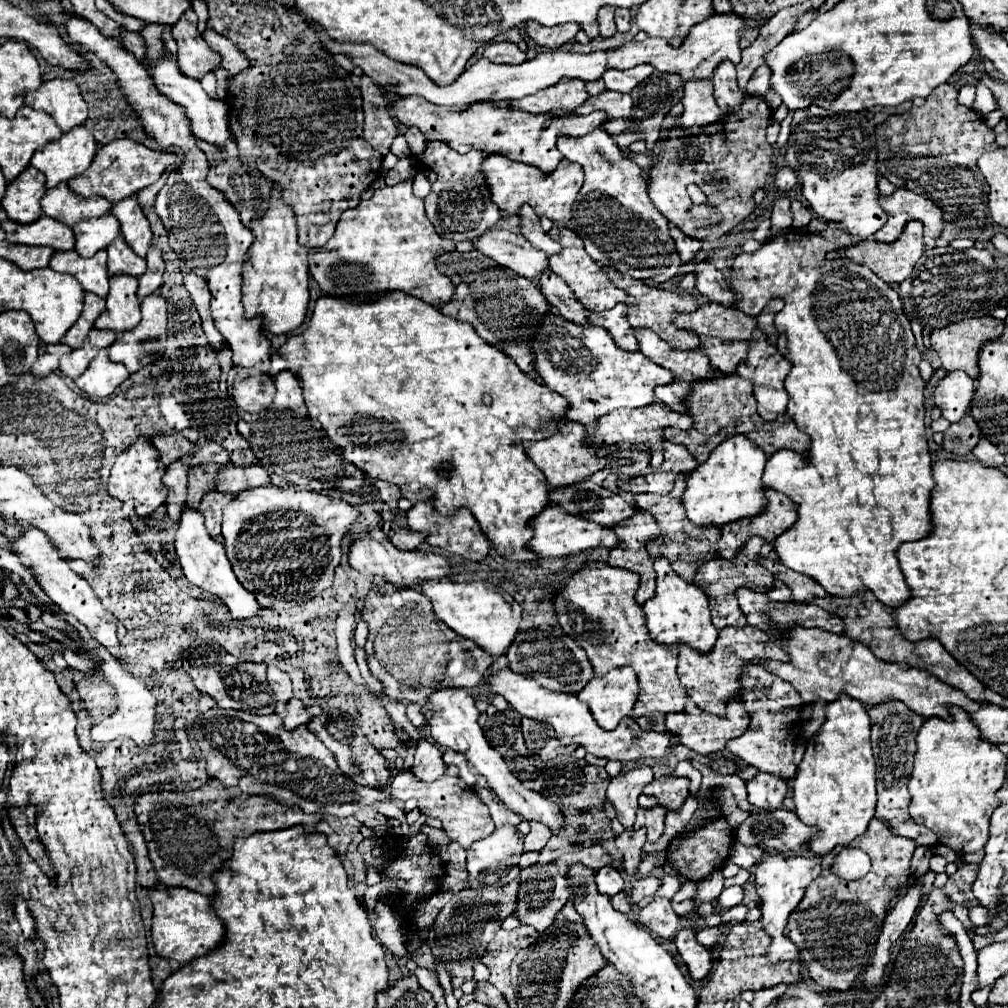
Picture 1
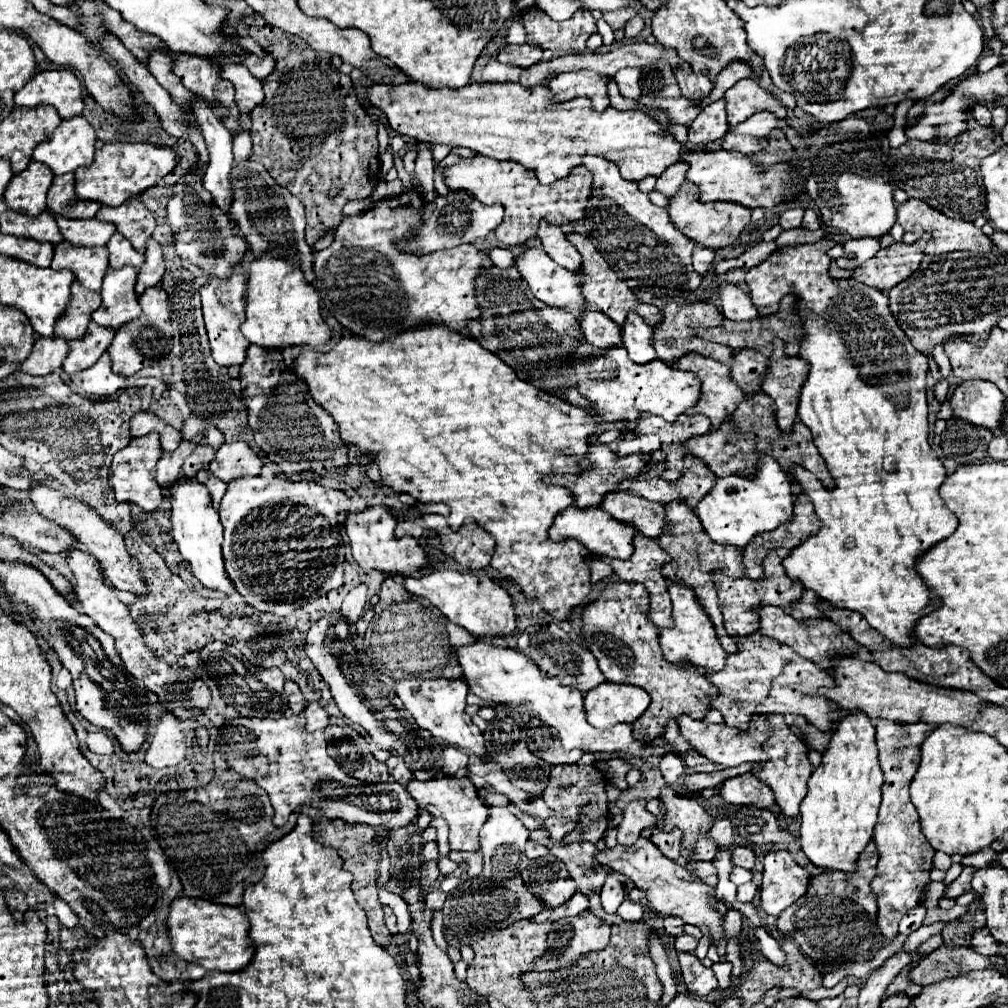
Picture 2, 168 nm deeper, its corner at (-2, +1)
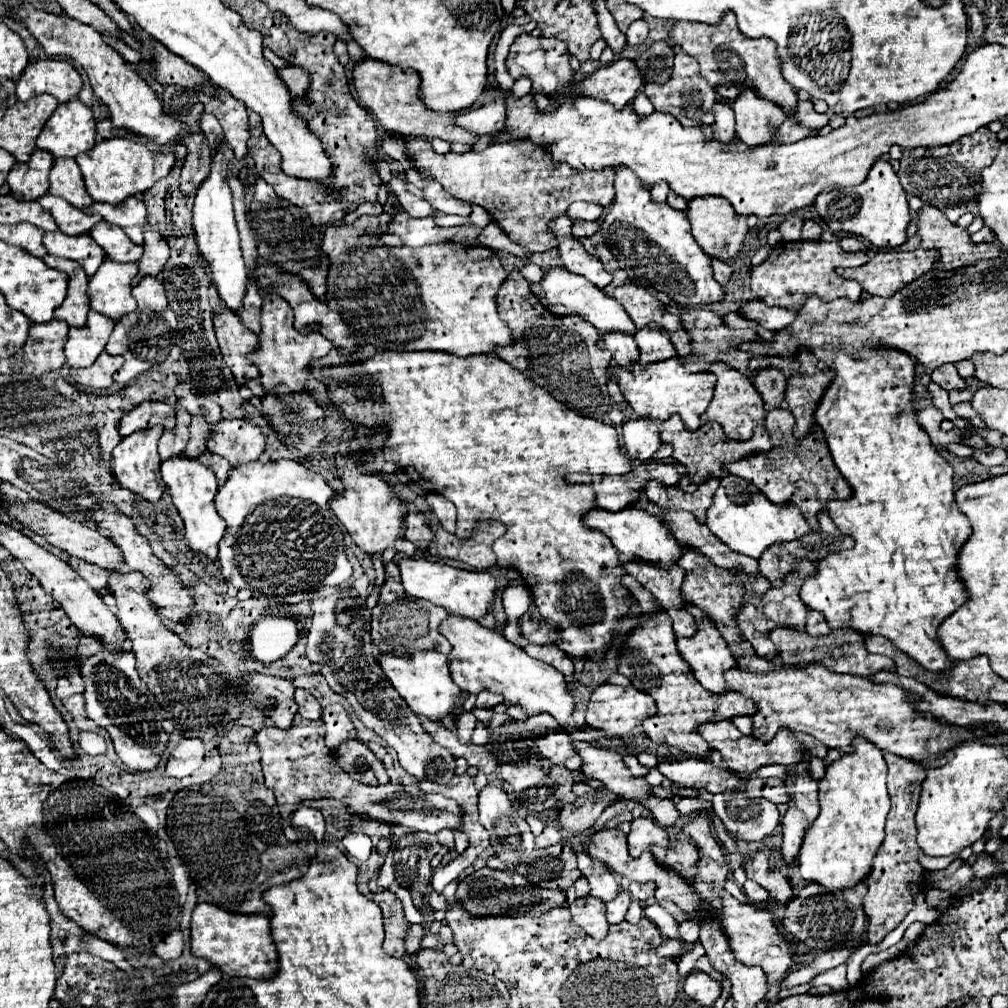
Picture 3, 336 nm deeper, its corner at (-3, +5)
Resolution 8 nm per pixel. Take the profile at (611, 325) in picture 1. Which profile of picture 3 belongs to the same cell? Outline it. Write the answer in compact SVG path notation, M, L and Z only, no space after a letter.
M651 327L639 329L635 333L635 341L637 341L639 351L641 351L641 359L639 359L641 365L665 361L665 359L671 359L671 357L677 355L669 335L665 335L659 329L651 329Z

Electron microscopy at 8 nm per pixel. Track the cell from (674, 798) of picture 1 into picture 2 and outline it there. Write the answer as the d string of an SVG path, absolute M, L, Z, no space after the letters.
M666 787L660 795L664 803L664 829L670 831L672 827L682 829L682 845L694 847L694 855L690 861L712 861L716 855L716 845L706 837L706 831L712 825L712 817L706 809L698 803L696 797L686 797L674 793Z

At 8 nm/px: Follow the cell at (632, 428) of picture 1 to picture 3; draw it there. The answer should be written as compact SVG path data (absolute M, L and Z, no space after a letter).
M671 417L669 421L663 423L663 431L661 431L661 441L663 443L671 443L675 453L673 453L673 459L681 465L685 465L689 469L689 475L685 475L681 479L681 489L687 491L687 493L693 493L701 483L701 479L705 479L705 475L719 475L719 469L723 469L723 465L731 463L731 461L741 461L743 457L749 457L753 453L767 453L773 449L773 443L765 431L763 425L757 425L755 427L755 433L749 441L729 441L723 433L723 429L719 425L713 425L713 423L707 423L703 425L701 429L697 431L687 431L683 421L679 417Z

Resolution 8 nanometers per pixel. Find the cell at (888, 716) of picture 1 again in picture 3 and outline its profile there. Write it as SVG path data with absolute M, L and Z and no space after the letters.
M889 757L889 775L887 775L887 787L891 795L891 811L885 825L885 841L881 843L875 861L873 871L867 877L867 895L863 899L863 909L869 919L867 937L885 937L891 933L905 915L913 909L913 895L915 891L923 889L923 867L917 863L917 855L921 855L921 849L917 849L915 843L915 811L919 803L921 783L925 779L925 771L921 765L903 759L903 757Z

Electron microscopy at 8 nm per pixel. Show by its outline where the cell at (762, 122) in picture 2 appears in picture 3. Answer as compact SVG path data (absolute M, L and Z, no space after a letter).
M799 101L799 107L797 107L797 113L791 115L793 119L801 119L801 123L805 123L807 127L825 127L829 123L829 117L823 113L819 115L815 109L813 109L813 103L811 101Z

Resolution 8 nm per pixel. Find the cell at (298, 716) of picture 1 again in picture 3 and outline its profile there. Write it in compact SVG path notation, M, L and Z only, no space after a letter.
M327 705L323 709L323 723L327 727L325 743L329 749L337 749L343 741L353 739L351 733L355 727L343 705Z

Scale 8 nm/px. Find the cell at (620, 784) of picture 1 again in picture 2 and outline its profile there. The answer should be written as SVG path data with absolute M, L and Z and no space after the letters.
M634 799L628 803L628 807L624 809L624 817L622 823L618 825L618 843L620 845L632 845L642 829L656 825L656 817L652 813L646 811L646 801L644 799Z

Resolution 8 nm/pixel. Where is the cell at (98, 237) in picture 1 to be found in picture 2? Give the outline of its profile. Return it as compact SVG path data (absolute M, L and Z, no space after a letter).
M54 215L54 219L58 221L58 227L60 227L60 233L64 233L64 239L78 247L104 247L108 239L116 233L116 225L100 221L96 217L72 221L72 219Z

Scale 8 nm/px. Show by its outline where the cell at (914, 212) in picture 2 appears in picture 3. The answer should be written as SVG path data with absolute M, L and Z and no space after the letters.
M927 205L919 211L919 231L917 235L921 237L921 247L925 249L939 249L941 253L941 261L939 265L943 265L947 271L957 271L961 267L969 267L981 259L995 259L1001 255L1001 247L997 243L973 243L969 239L969 233L965 229L959 229L957 225L953 225L943 211L939 211L933 205Z

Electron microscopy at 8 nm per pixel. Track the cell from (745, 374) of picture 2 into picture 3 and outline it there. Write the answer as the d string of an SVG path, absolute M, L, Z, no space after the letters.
M761 369L757 377L753 377L753 385L761 393L765 405L769 409L779 409L785 403L785 387L787 377L779 369Z

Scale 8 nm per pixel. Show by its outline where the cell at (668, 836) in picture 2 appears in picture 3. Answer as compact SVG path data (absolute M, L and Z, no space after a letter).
M675 843L669 849L649 849L655 857L655 861L675 873L679 873L685 881L693 881L697 877L697 847L691 843Z

